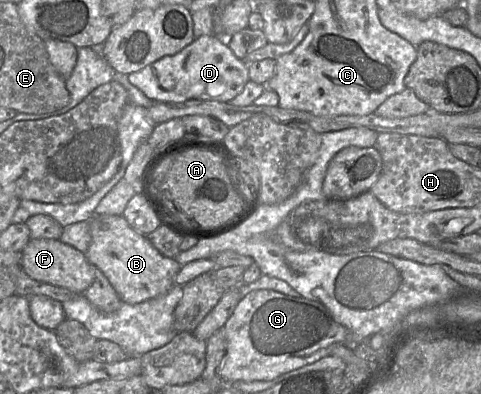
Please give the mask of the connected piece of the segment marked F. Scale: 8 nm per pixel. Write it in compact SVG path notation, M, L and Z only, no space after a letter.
M32 239L26 244L20 253L20 267L34 280L66 288L75 294L83 294L93 283L97 268L92 265L86 254L76 248L60 241L59 239Z

